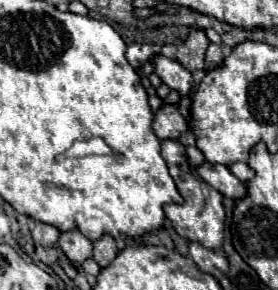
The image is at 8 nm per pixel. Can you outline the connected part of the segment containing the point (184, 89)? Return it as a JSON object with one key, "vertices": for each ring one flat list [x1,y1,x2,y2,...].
{"vertices":[[156,54,150,58,150,62,154,66,154,72,160,76,160,80,164,84,168,84,172,90,178,90,180,96,194,94,196,82,194,82,192,74,186,68,182,68,176,60,170,60,162,54]]}

